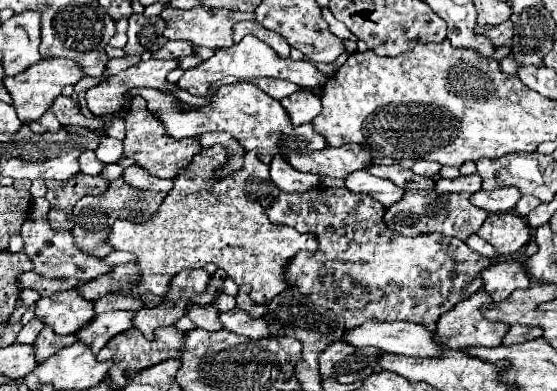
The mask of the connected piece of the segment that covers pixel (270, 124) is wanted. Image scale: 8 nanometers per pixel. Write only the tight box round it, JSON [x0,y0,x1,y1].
[127,82,327,164]

